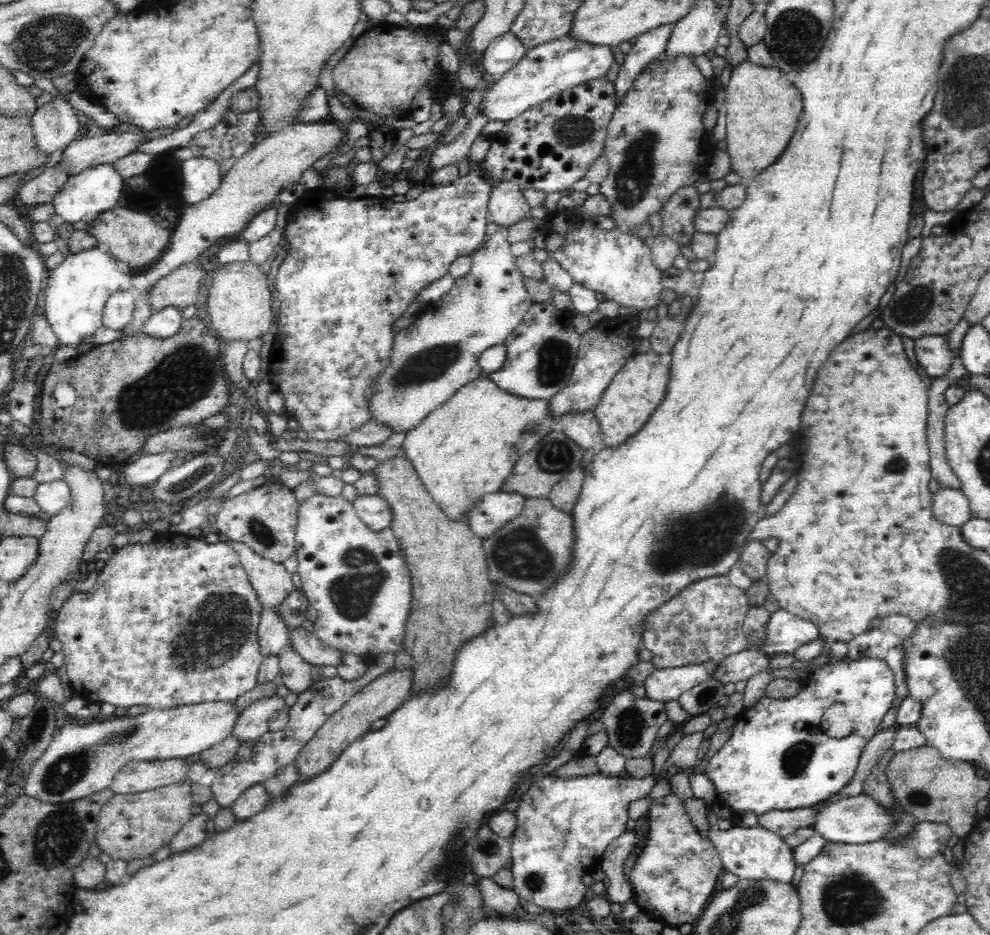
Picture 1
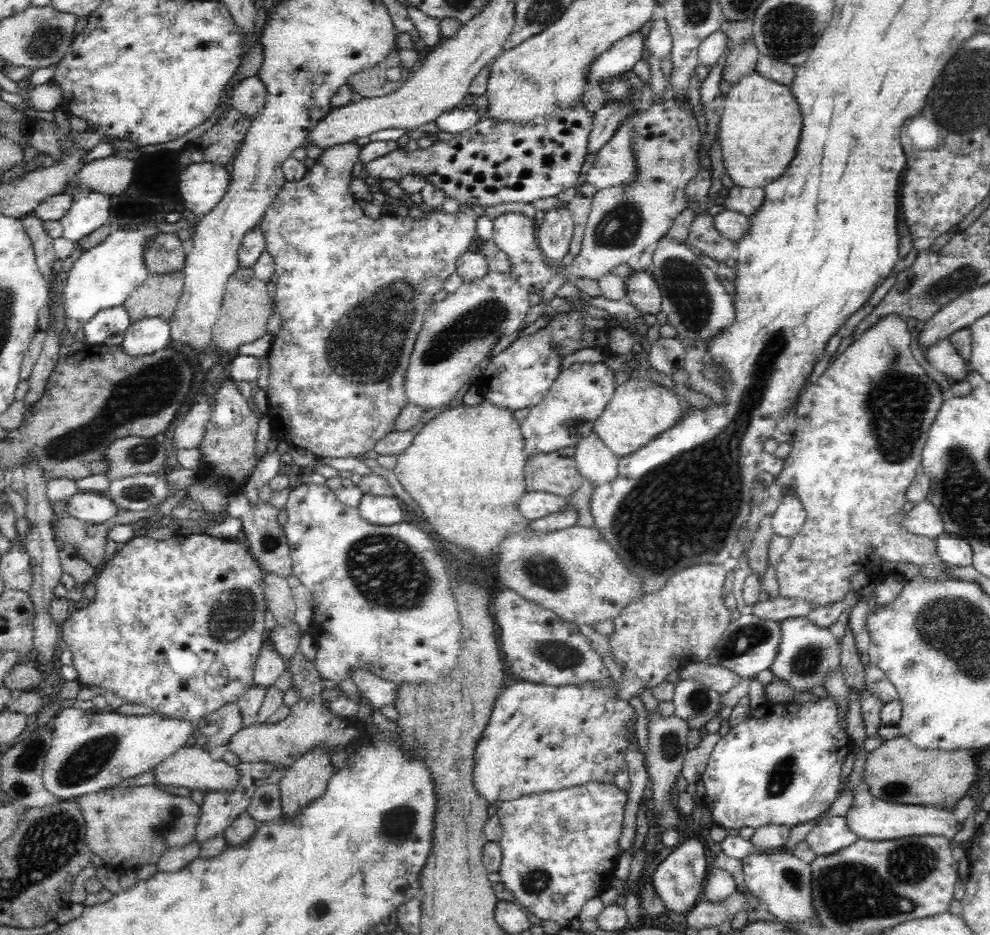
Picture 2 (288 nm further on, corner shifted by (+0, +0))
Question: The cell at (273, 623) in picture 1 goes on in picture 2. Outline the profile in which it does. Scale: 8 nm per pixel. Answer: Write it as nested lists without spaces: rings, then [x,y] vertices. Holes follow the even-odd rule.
[[[268,640],[262,646],[256,666],[254,666],[254,686],[272,688],[280,680],[284,670],[286,670],[286,662],[278,656],[278,652],[274,652],[272,642]]]

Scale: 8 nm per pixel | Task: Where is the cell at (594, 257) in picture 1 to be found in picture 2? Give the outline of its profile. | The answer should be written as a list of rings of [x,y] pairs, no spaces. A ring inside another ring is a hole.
[[[634,272],[628,278],[626,286],[628,286],[632,304],[642,312],[642,316],[662,312],[662,292],[652,274]]]

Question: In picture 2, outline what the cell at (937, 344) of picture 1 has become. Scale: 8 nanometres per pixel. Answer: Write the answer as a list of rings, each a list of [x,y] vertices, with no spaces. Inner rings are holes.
[[[938,340],[932,344],[926,352],[926,360],[942,374],[946,374],[952,382],[964,382],[966,374],[970,372],[970,366],[964,364],[958,350],[950,340]]]

